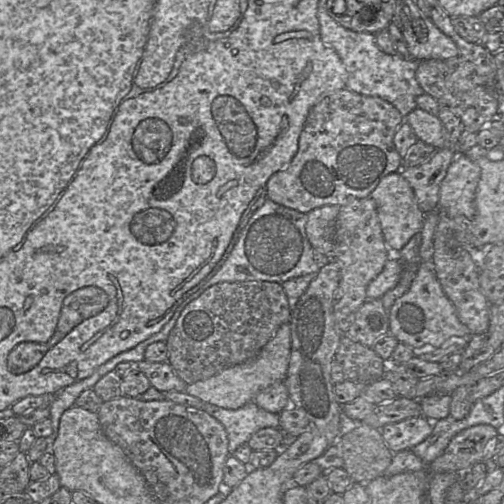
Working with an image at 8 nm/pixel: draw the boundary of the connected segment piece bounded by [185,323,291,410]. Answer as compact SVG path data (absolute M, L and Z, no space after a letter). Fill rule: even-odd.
M290 324L281 325L275 336L261 349L259 354L242 364L229 367L208 379L187 385L185 392L225 409L239 409L253 401L256 395L276 382L284 381L290 360Z

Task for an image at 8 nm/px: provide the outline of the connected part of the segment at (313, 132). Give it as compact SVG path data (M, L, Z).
M347 88L319 98L310 110L300 134L296 155L288 166L273 174L267 181L267 198L287 208L308 213L322 206L342 206L353 199L368 197L382 178L401 170L402 157L394 147L393 137L404 118L384 99L362 95Z

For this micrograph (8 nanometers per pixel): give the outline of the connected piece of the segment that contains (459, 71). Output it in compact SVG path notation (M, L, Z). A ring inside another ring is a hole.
M459 55L449 59L416 61L416 80L424 92L458 116L466 130L477 133L497 117L501 110L501 95L498 90L474 83L474 73L476 66Z

